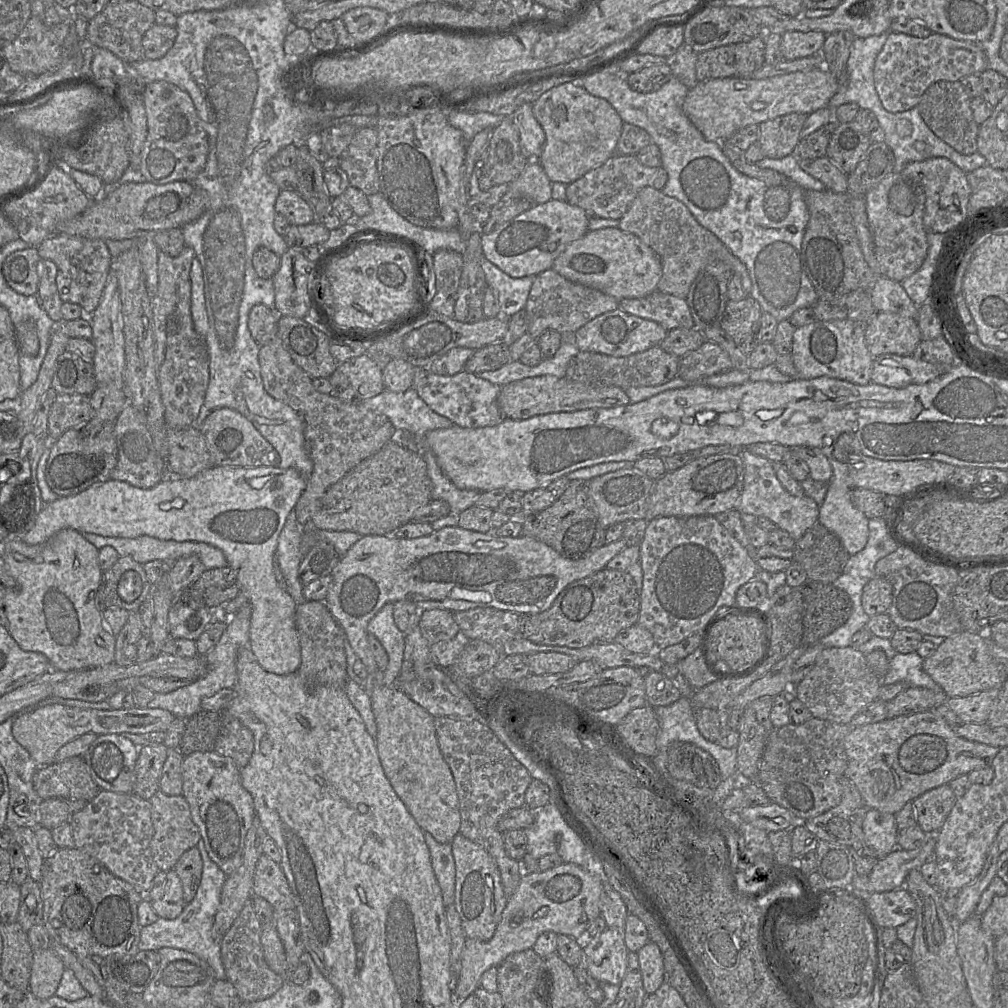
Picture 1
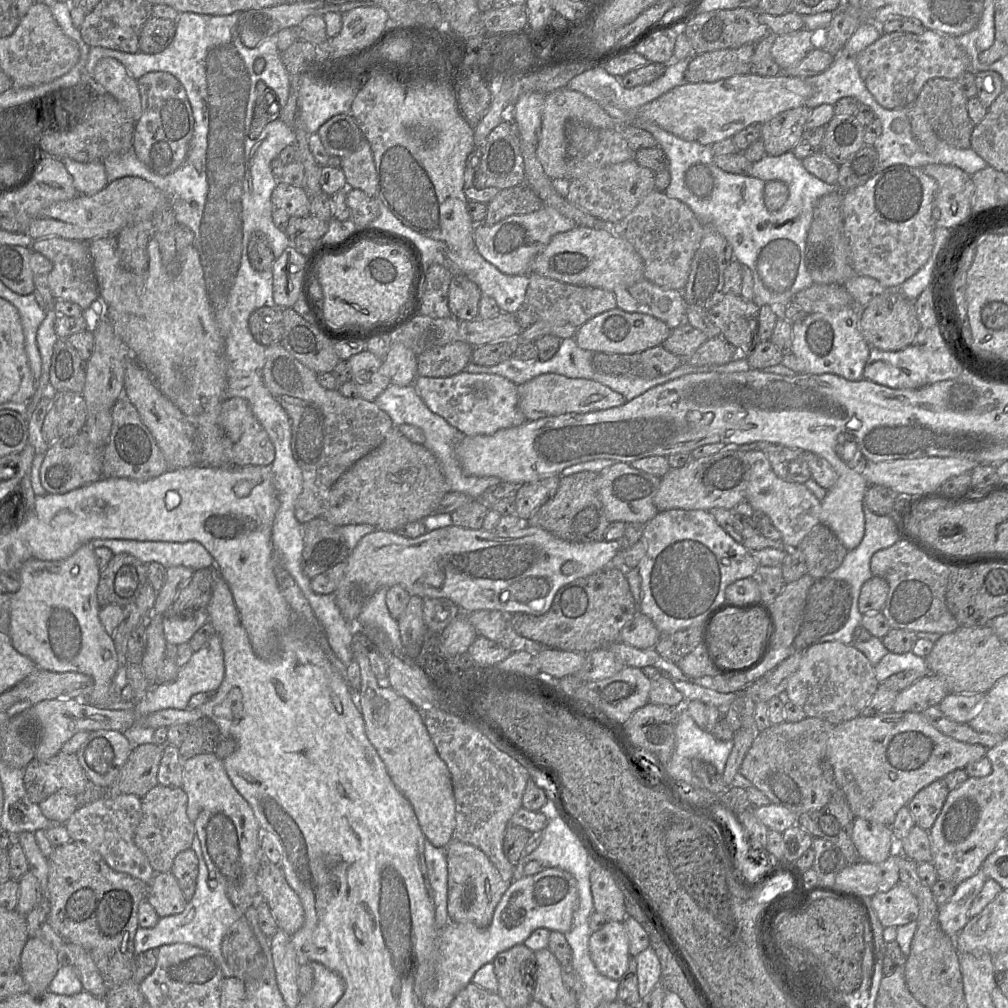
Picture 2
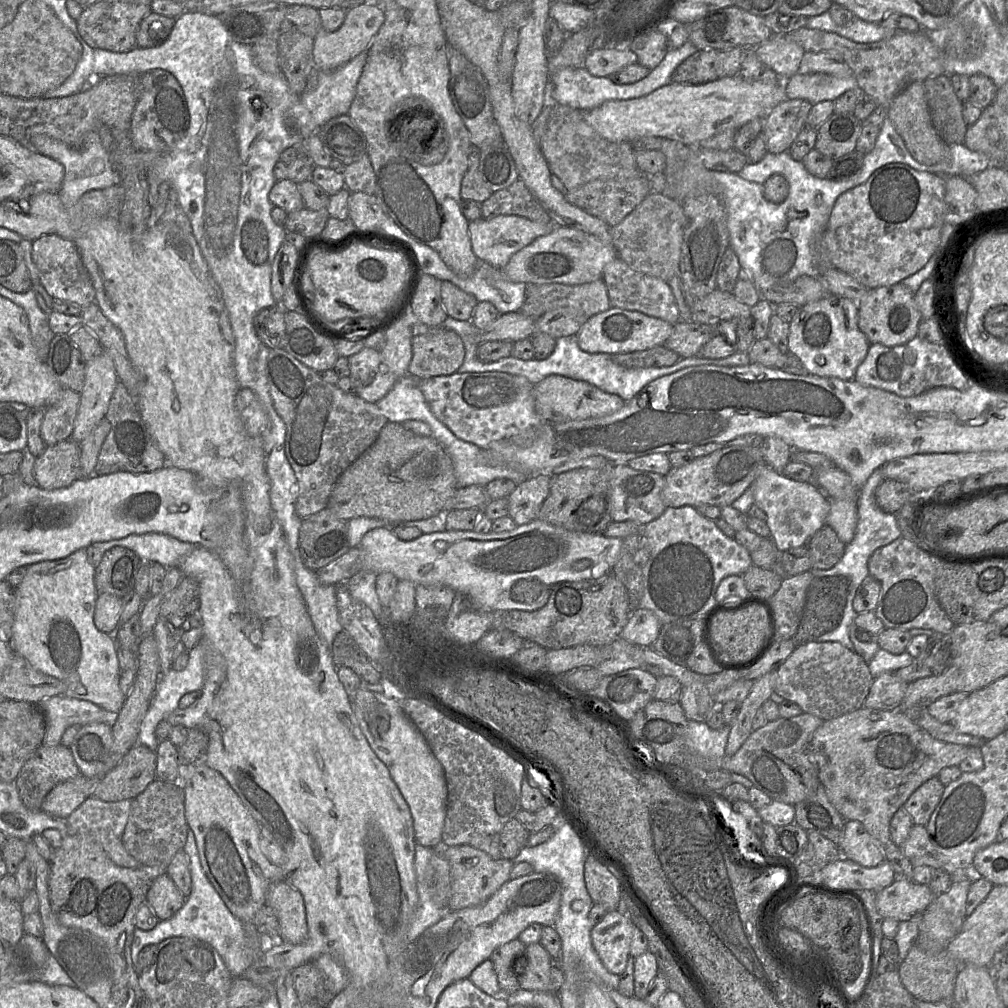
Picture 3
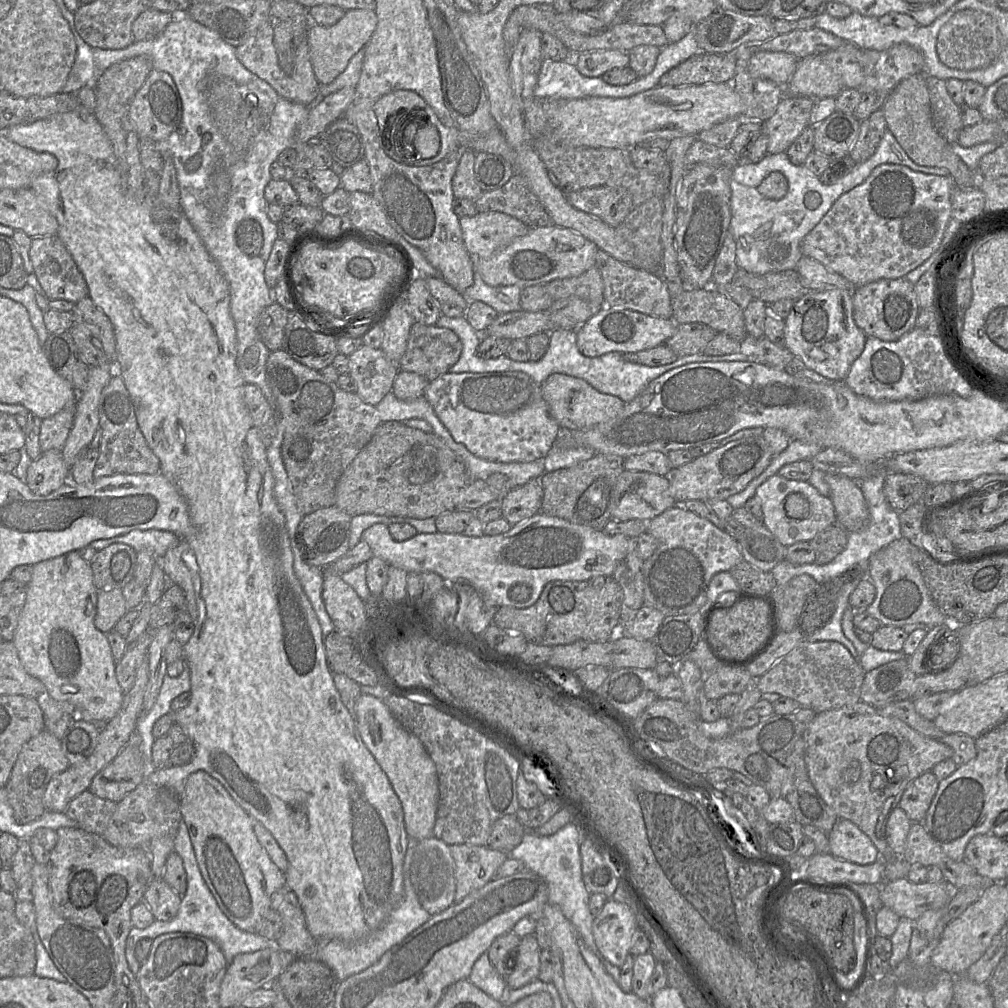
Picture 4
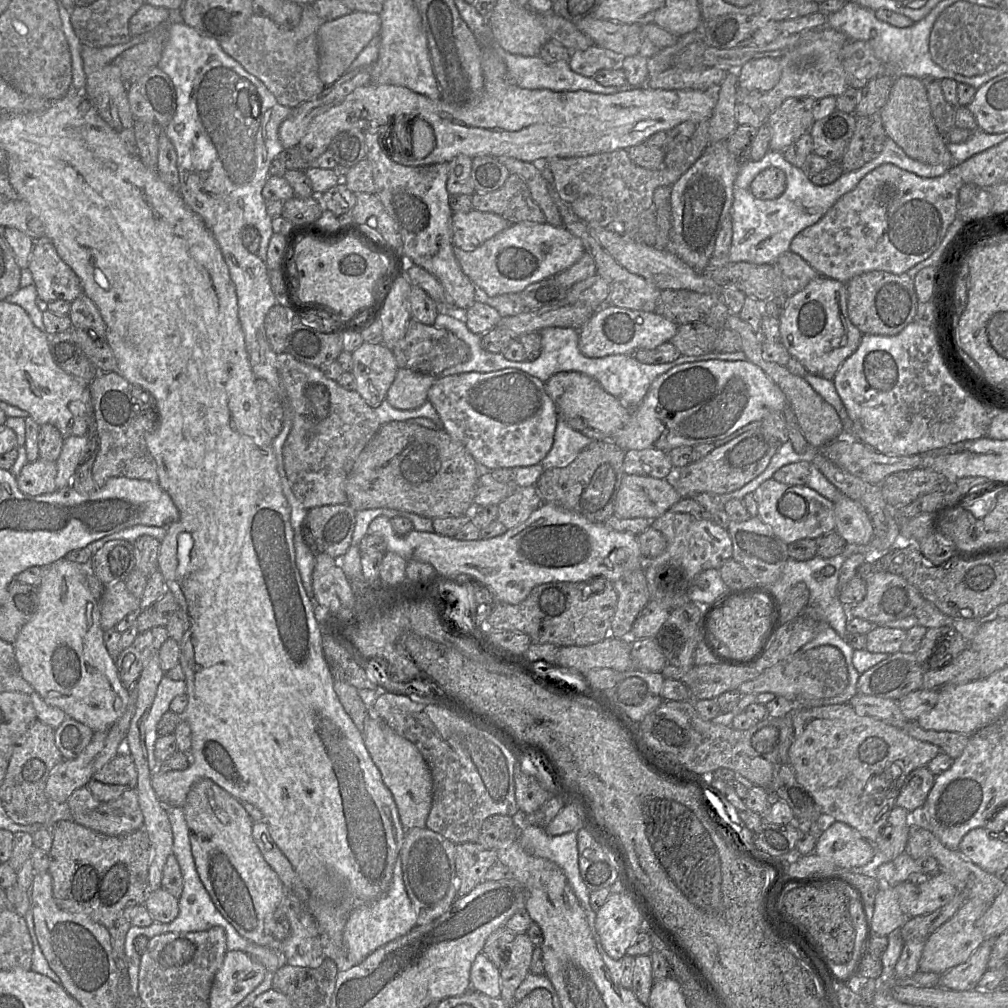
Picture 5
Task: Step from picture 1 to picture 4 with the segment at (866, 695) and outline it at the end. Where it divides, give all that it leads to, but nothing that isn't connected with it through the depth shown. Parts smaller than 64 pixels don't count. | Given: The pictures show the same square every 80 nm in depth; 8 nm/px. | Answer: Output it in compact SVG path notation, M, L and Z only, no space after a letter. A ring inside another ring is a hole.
M805 639L769 671L754 680L761 693L778 694L815 713L837 710L860 701L866 672L850 652L835 641L808 642Z

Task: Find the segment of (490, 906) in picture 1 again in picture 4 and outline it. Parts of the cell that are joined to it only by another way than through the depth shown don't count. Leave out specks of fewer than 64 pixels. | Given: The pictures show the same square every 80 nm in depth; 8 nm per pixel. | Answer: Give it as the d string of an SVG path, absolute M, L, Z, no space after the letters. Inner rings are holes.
M458 844L450 846L455 865L455 897L454 904L461 902L472 892L482 888L495 879L498 868L508 858L507 854L484 846Z

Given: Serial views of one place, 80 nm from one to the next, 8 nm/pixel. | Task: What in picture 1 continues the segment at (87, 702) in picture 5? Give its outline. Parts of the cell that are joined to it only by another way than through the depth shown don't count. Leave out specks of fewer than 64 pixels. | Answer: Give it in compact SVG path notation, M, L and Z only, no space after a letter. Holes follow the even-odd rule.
M66 528L57 532L49 540L38 545L29 545L21 540L10 540L5 547L5 553L2 557L5 566L16 582L16 586L12 589L6 589L4 598L4 608L8 619L8 631L11 637L16 641L21 649L28 652L37 652L46 656L53 670L61 670L66 672L86 670L90 668L101 667L114 663L115 659L115 643L116 637L110 632L102 618L102 612L97 608L97 591L102 578L102 570L98 563L99 549L89 543L82 533Z

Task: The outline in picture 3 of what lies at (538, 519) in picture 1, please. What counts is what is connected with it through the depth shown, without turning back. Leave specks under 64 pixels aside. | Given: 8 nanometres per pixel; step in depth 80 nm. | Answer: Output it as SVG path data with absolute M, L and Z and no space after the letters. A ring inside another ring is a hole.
M607 461L599 468L577 468L551 476L550 492L537 518L563 529L602 535L611 518L610 484L615 463Z

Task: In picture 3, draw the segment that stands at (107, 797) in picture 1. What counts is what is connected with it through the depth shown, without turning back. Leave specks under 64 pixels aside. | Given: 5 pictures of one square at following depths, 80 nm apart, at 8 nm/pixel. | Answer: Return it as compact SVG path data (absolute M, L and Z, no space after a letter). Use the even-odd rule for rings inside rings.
M89 796L67 817L68 832L66 833L89 835L101 845L116 865L125 868L137 868L140 866L139 862L126 851L122 842L131 804L131 799L106 802L94 796Z

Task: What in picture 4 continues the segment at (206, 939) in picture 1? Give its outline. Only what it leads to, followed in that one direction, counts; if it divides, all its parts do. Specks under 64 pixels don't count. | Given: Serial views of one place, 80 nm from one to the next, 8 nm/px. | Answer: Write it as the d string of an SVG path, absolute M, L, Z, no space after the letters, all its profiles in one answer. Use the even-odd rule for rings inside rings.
M180 822L177 834L174 837L174 852L181 856L187 876L187 890L181 896L181 904L177 915L170 921L155 920L149 927L139 929L132 927L127 937L127 947L132 947L135 955L135 946L143 938L154 940L156 937L172 932L194 933L205 936L214 941L224 954L229 964L236 955L252 953L263 949L277 949L277 940L270 940L259 933L250 933L236 927L221 911L213 894L205 883L199 870L188 828L185 822Z

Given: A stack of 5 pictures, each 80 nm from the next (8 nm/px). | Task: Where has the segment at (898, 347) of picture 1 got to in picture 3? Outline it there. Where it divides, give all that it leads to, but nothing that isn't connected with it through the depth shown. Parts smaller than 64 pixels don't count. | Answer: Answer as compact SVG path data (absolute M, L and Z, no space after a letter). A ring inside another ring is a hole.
M903 283L870 289L857 303L857 307L859 329L871 344L898 346L909 342L918 334L922 315L915 300L915 293Z

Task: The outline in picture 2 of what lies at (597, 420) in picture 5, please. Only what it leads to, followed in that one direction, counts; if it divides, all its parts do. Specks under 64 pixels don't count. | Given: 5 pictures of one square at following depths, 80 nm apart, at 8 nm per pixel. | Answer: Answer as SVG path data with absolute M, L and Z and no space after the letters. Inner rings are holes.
M546 373L518 385L519 407L527 421L566 413L588 413L618 407L626 403L625 397L608 386L590 379L568 378Z

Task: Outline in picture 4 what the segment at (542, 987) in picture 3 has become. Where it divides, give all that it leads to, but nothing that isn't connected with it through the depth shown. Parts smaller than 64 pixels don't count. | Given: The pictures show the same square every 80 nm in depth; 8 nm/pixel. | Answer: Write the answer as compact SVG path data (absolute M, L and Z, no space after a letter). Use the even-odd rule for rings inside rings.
M534 935L521 938L515 966L506 977L507 989L518 989L538 979L541 948Z

